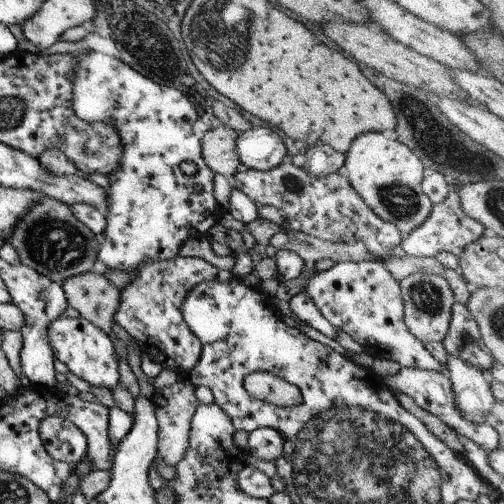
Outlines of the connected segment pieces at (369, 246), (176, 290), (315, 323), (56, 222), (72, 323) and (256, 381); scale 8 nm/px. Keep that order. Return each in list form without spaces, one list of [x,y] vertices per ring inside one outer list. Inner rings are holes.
[[[279,163],[268,171],[247,169],[236,172],[230,181],[233,187],[251,199],[257,219],[268,220],[282,230],[302,232],[329,242],[361,240],[365,248],[376,256],[375,261],[391,257],[389,250],[403,239],[394,224],[382,221],[360,199],[342,171],[314,177],[292,163]]]
[[[179,254],[169,260],[139,263],[133,274],[129,274],[128,284],[120,289],[113,320],[131,336],[141,352],[158,355],[172,371],[190,371],[198,361],[200,342],[185,324],[180,306],[192,286],[215,279],[216,271],[200,258]]]
[[[305,291],[298,292],[287,299],[287,306],[296,318],[301,322],[308,324],[311,328],[315,328],[317,332],[321,332],[325,336],[334,339],[334,330],[330,322],[325,320],[325,317],[319,312],[315,303]]]
[[[41,196],[41,200],[15,222],[9,242],[21,264],[61,285],[66,278],[97,268],[99,245],[92,236],[92,232],[73,216],[64,202]]]
[[[65,314],[49,323],[47,336],[54,358],[63,362],[69,372],[88,384],[109,390],[119,384],[118,356],[115,354],[111,340],[100,328],[81,316],[71,318]]]
[[[251,371],[243,377],[242,385],[254,399],[276,407],[290,407],[300,403],[299,389],[272,375],[271,371]]]

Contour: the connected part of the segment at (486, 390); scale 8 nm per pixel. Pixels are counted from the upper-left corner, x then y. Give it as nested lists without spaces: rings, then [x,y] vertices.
[[[447,355],[445,372],[451,383],[454,403],[465,421],[483,423],[484,416],[494,403],[494,396],[490,391],[491,382],[487,374],[483,374],[477,367],[462,358]]]

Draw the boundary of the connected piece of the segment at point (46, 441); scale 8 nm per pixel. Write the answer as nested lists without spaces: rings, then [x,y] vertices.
[[[55,415],[42,418],[38,435],[53,460],[75,464],[84,458],[86,436],[68,419]]]

